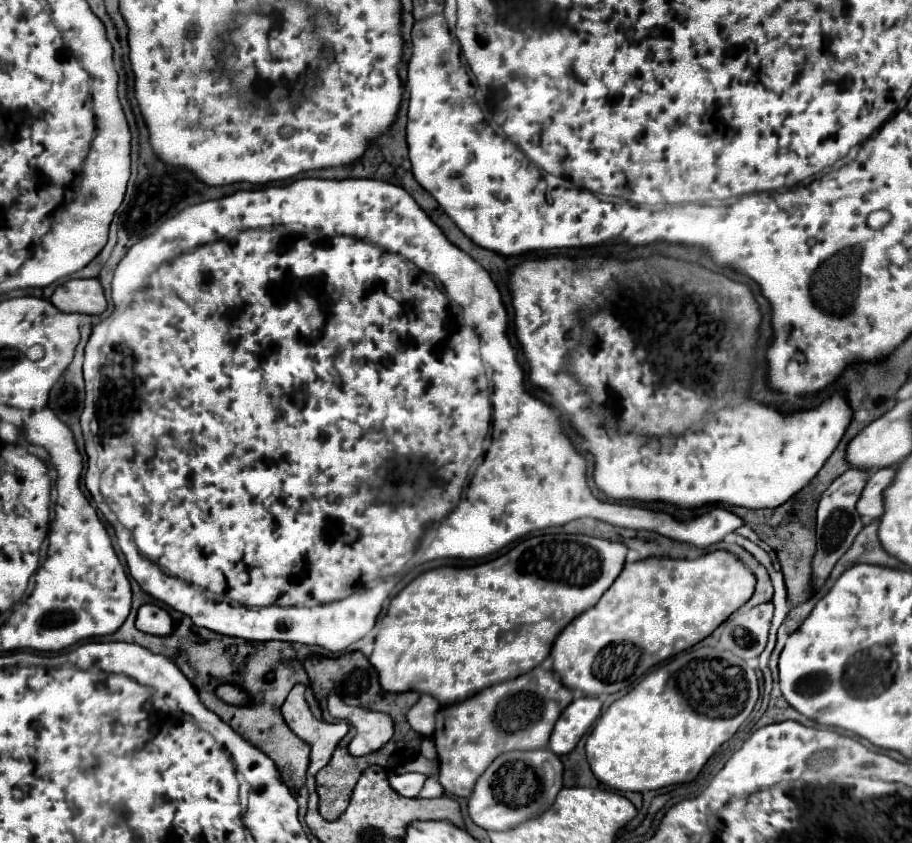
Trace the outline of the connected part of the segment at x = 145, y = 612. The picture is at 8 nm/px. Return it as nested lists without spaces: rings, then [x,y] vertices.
[[[141,605],[137,611],[135,627],[149,635],[169,635],[173,629],[173,621],[169,613],[159,605]]]

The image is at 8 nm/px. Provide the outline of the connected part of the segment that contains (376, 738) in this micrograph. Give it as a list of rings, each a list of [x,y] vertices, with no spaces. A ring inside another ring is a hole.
[[[336,693],[329,697],[329,713],[335,719],[347,721],[355,727],[357,735],[351,741],[351,755],[367,755],[379,751],[393,735],[393,721],[389,715],[363,707],[351,707],[343,703]]]

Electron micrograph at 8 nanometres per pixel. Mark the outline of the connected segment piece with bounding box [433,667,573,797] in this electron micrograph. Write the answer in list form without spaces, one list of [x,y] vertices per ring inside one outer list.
[[[535,667],[511,681],[487,687],[471,699],[459,701],[459,705],[441,707],[437,713],[433,741],[441,767],[439,783],[445,793],[469,797],[473,793],[475,781],[501,753],[547,747],[555,721],[571,701],[571,689],[567,689],[553,671]]]

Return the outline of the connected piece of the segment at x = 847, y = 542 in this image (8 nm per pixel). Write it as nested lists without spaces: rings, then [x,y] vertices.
[[[849,469],[837,477],[831,487],[823,493],[817,507],[817,553],[813,557],[813,587],[821,587],[831,573],[837,559],[851,547],[857,533],[863,529],[863,519],[857,513],[857,501],[861,497],[863,485],[867,483],[869,471]]]

